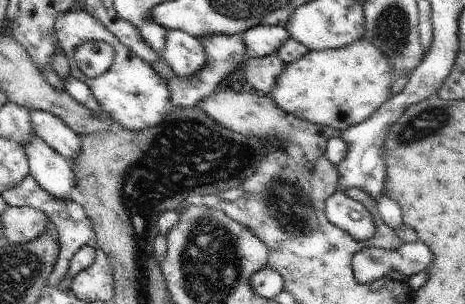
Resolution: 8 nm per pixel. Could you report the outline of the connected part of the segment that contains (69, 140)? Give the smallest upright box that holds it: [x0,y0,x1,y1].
[31,110,81,167]

